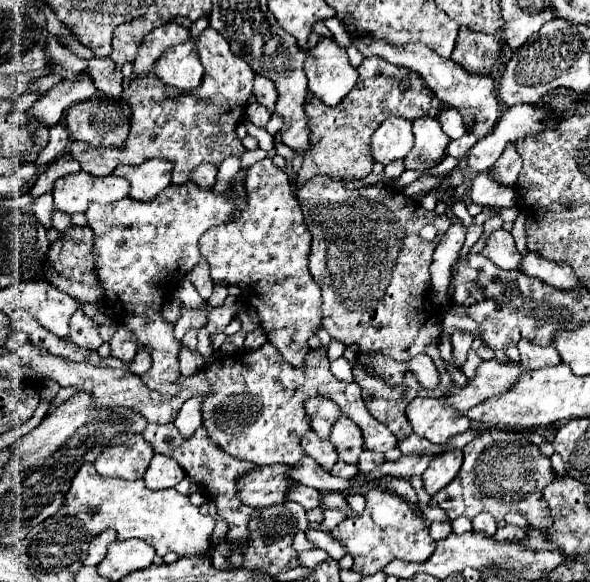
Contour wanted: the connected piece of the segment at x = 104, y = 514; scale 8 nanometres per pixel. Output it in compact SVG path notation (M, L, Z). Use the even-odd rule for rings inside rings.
M83 464L77 472L77 476L71 482L71 488L65 496L65 508L71 516L77 516L83 520L83 524L89 528L89 532L101 534L107 528L113 528L119 536L117 540L129 540L129 538L141 538L147 544L155 548L159 556L165 556L167 552L177 552L179 556L201 556L211 548L211 532L215 526L213 516L203 516L197 506L189 502L189 496L179 494L175 488L153 492L145 486L143 480L119 480L119 478L103 478L97 474L93 464Z

